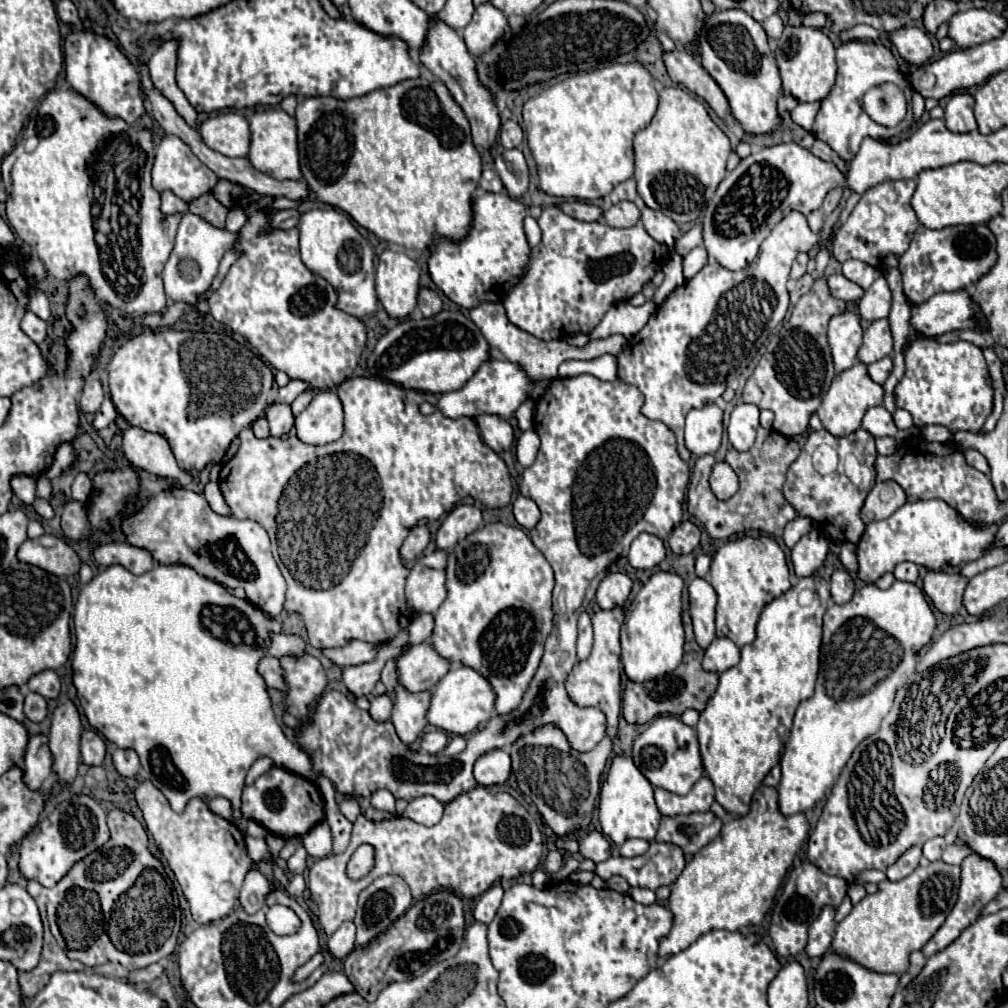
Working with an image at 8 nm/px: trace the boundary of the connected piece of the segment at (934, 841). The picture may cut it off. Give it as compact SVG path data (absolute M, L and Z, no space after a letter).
M932 837L932 839L928 839L928 841L922 845L924 857L926 857L928 861L938 861L944 849L946 849L946 839L944 839L944 837Z

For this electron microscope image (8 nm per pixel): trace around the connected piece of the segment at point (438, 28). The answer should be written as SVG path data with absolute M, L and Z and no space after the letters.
M434 19L428 27L426 41L420 47L418 55L420 55L422 65L446 83L452 97L456 99L456 103L466 113L470 127L472 127L472 139L474 139L476 149L492 149L496 145L496 137L500 131L500 117L498 117L496 101L492 99L490 91L478 83L474 57L468 53L468 47L464 45L464 39L458 35L458 31L452 29L450 25L446 25L444 21Z

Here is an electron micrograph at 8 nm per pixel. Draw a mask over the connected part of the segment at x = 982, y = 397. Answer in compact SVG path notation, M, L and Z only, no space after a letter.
M914 337L906 349L906 371L900 383L896 385L896 405L906 409L914 417L916 427L924 427L930 423L944 425L952 433L964 431L978 431L982 429L986 417L992 411L992 383L986 367L986 359L980 347L970 341L956 341L956 343L938 343L934 339Z

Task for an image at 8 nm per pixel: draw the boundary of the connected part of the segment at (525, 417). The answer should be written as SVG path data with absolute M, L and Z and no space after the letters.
M522 403L518 407L518 411L516 411L516 419L518 419L520 431L532 429L532 417L534 417L534 403Z

